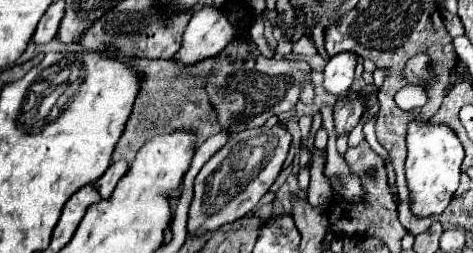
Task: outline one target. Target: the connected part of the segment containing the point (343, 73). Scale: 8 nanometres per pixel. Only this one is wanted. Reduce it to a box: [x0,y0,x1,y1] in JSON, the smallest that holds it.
[323,52,357,96]

